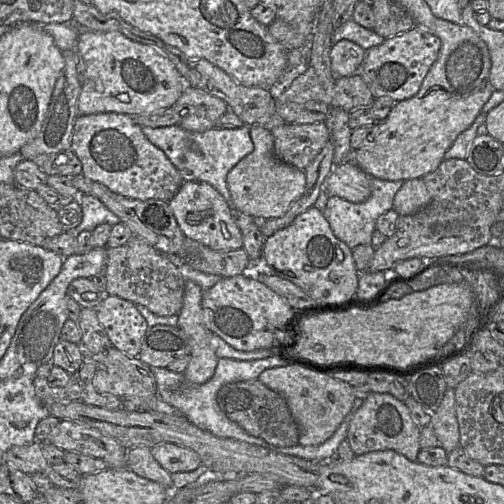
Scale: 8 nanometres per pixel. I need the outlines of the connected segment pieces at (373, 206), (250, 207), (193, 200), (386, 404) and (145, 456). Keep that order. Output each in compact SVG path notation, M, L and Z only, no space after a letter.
M371 178L372 193L363 203L352 203L338 196L329 196L323 216L328 221L333 234L344 242L351 250L361 244L370 244L371 237L376 229L378 217L393 209L394 196L401 188L404 181L388 181Z
M252 124L249 126L249 133L254 144L253 151L241 159L226 177L231 199L237 209L256 220L281 217L305 192L305 173L275 156L271 131Z
M184 181L168 201L177 224L187 238L202 243L217 251L230 251L243 248L243 235L235 222L229 205L222 195L204 181Z
M370 392L355 412L346 439L356 456L373 451L394 450L408 460L416 461L420 451L420 428L404 402L388 393Z
M131 447L127 451L126 467L137 475L161 484L172 491L171 474L154 459L151 448Z

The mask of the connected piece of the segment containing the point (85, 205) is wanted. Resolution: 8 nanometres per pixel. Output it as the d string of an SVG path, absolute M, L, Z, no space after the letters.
M80 194L78 196L81 208L82 219L80 224L72 230L64 232L70 232L76 237L82 231L93 231L96 226L102 223L109 223L115 225L119 223L120 218L109 210L98 198L90 194Z

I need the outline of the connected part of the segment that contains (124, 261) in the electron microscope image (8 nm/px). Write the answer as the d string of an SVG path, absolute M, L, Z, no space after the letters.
M132 237L118 247L106 247L105 293L141 304L157 316L178 315L184 298L184 278L178 268L147 241Z

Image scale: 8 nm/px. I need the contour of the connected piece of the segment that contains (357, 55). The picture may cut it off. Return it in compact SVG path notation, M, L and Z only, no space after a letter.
M342 39L330 50L331 70L336 77L349 77L358 72L365 50L354 42Z

